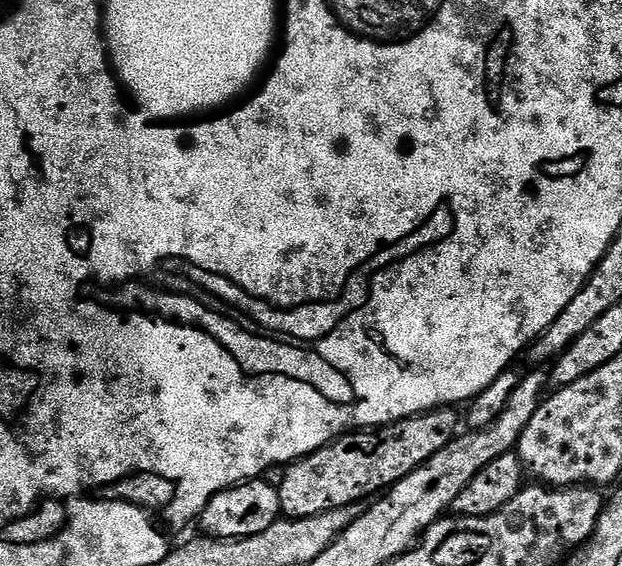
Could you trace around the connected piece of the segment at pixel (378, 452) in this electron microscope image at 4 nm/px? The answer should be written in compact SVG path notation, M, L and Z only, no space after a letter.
M451 406L435 408L432 412L422 412L420 416L382 424L380 428L361 428L347 432L333 442L321 446L313 454L294 460L292 464L286 465L285 478L278 488L282 515L292 520L313 518L313 514L325 514L325 510L337 510L341 506L367 502L390 490L397 482L401 482L401 478L413 474L417 466L429 462L429 458L433 458L437 450L445 450L445 446L449 446L449 442L455 439L461 428L460 413L458 416L455 412L458 411Z

